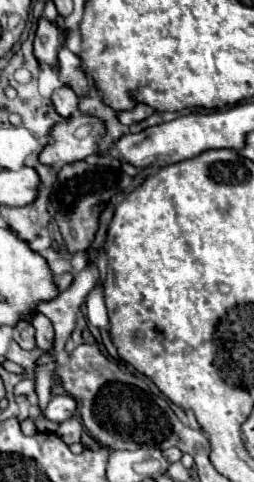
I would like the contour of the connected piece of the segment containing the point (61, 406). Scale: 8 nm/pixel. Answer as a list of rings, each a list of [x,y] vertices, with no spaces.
[[[56,395],[42,411],[42,415],[54,423],[62,423],[64,419],[70,419],[74,411],[76,411],[76,401],[70,395]]]

